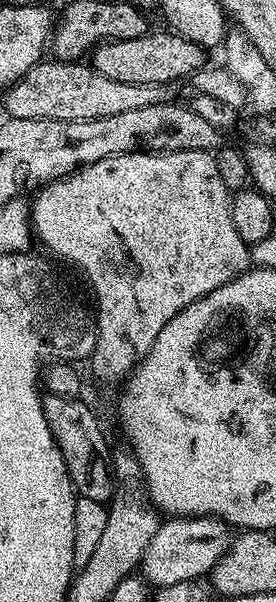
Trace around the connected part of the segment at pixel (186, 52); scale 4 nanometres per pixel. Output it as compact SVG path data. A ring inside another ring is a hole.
M151 31L149 34L131 40L108 40L93 49L92 66L104 78L116 78L116 82L133 84L161 84L170 86L173 80L182 80L203 67L204 49L196 42L186 40L173 31Z

